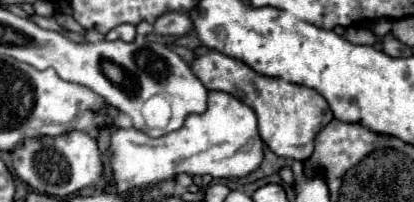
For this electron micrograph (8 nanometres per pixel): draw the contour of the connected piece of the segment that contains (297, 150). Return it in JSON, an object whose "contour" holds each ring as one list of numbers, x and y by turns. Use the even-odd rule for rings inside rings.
{"contour":[[207,49,205,53,197,55,191,63,191,69,195,69,195,75,205,85,205,89,231,93,251,107,259,121,261,139,279,157,289,157,299,161,309,159,313,153,313,143,317,133,333,119,327,101,315,89,309,89,305,85,295,85,283,79,259,75,243,61,227,57,219,51]]}

